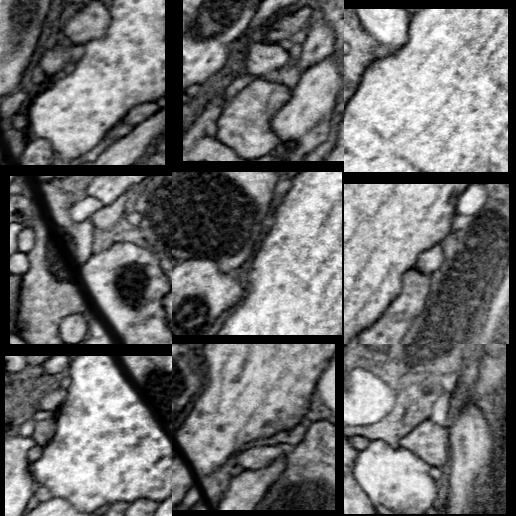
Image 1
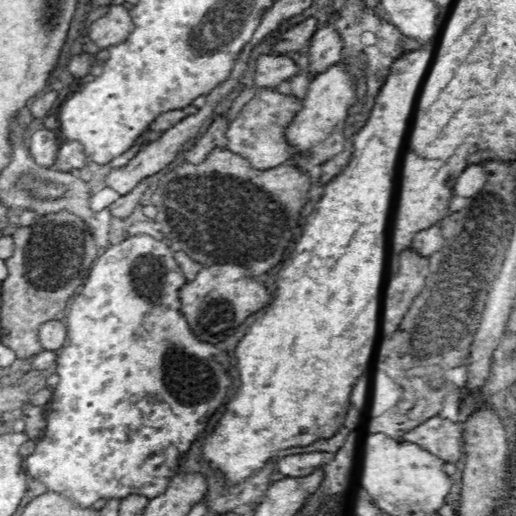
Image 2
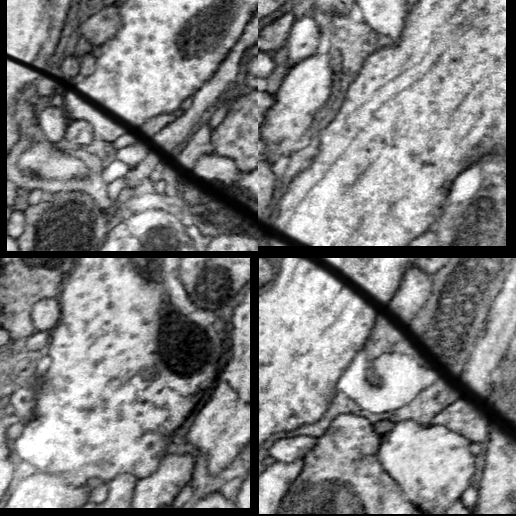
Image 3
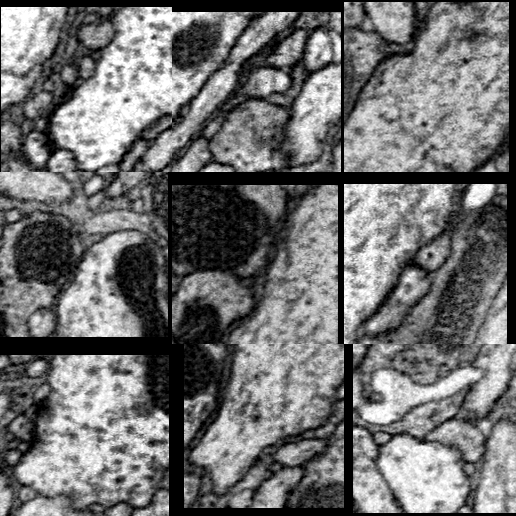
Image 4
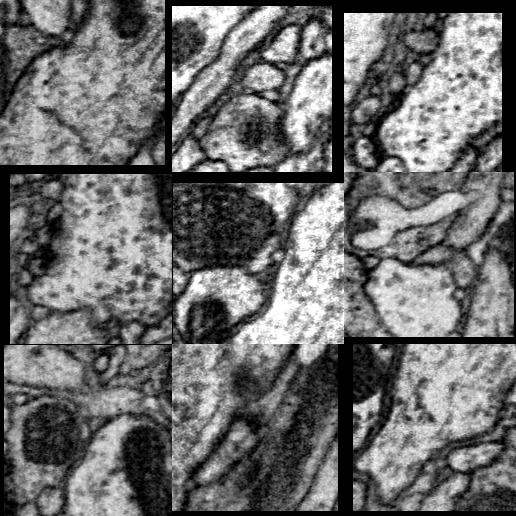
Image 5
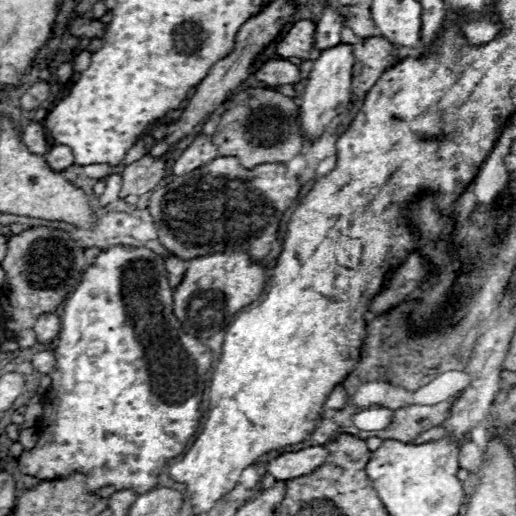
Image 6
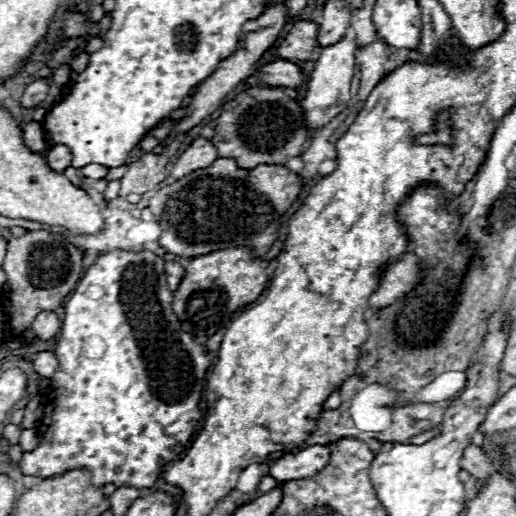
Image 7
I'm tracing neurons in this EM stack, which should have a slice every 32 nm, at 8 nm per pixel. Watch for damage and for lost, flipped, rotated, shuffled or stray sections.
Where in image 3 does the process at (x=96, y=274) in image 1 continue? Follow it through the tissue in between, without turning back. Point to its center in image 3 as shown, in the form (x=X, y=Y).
(x=132, y=361)

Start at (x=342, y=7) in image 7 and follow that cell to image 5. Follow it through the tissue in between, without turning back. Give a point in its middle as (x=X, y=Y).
(x=312, y=46)

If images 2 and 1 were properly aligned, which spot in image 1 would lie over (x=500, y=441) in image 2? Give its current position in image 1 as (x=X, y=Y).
(x=486, y=446)

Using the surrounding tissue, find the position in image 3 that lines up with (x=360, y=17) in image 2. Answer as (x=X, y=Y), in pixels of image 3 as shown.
(x=336, y=11)

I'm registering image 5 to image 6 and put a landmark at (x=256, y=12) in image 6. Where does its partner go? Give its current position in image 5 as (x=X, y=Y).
(x=244, y=18)

